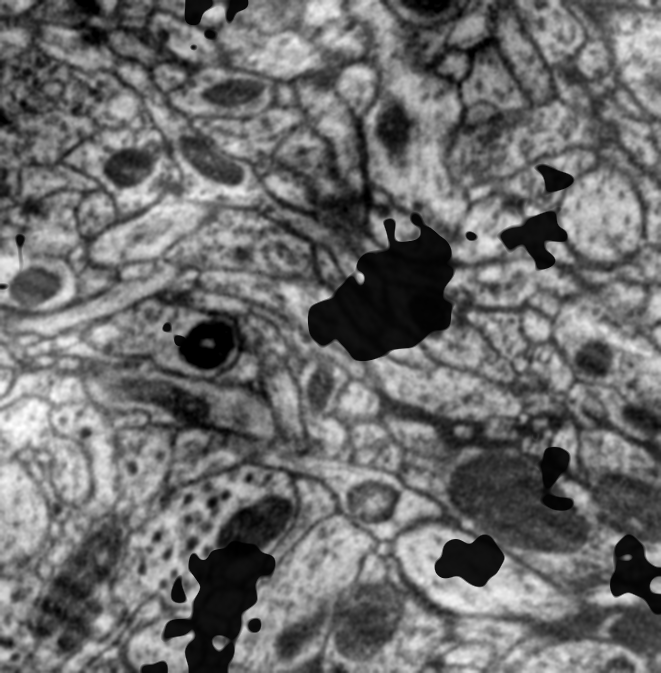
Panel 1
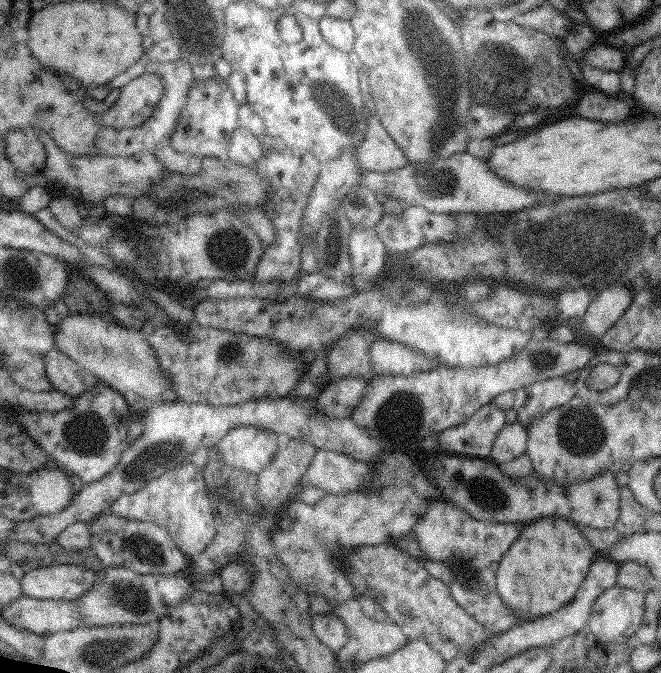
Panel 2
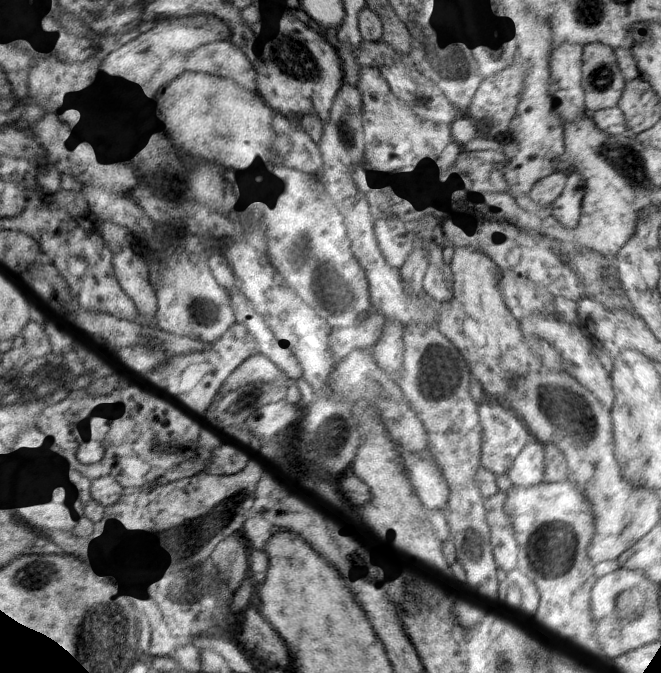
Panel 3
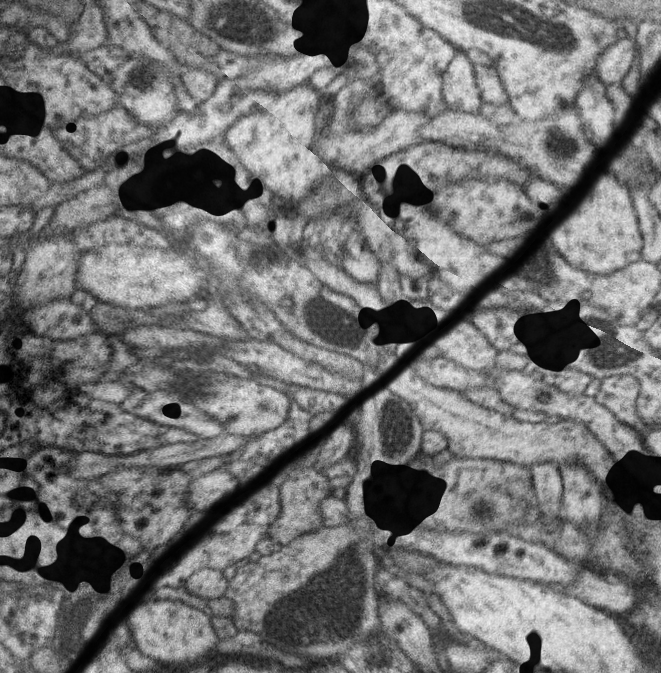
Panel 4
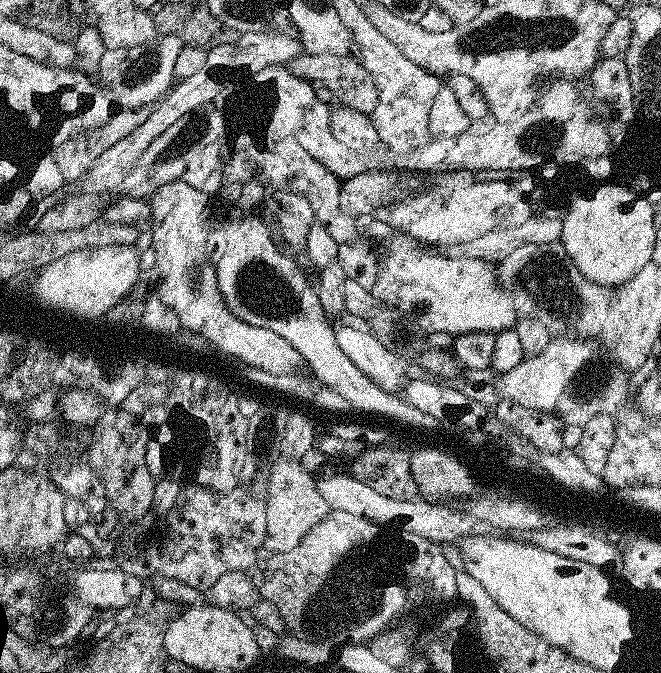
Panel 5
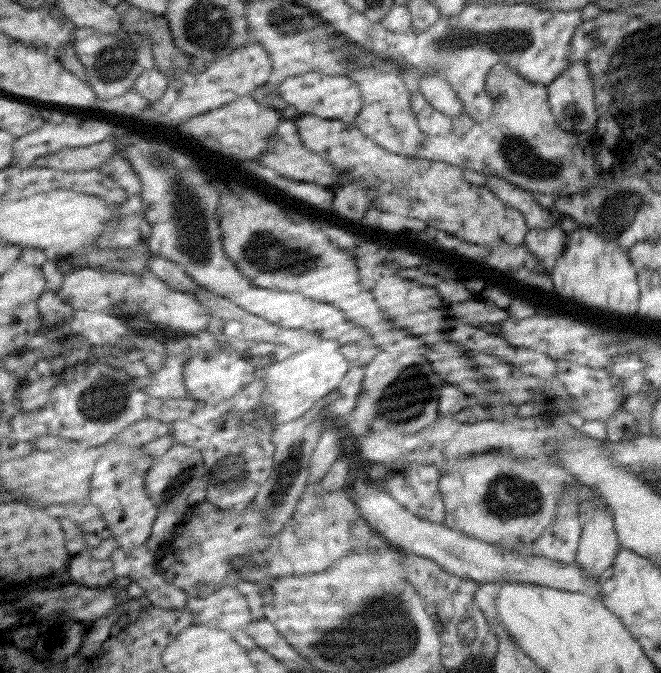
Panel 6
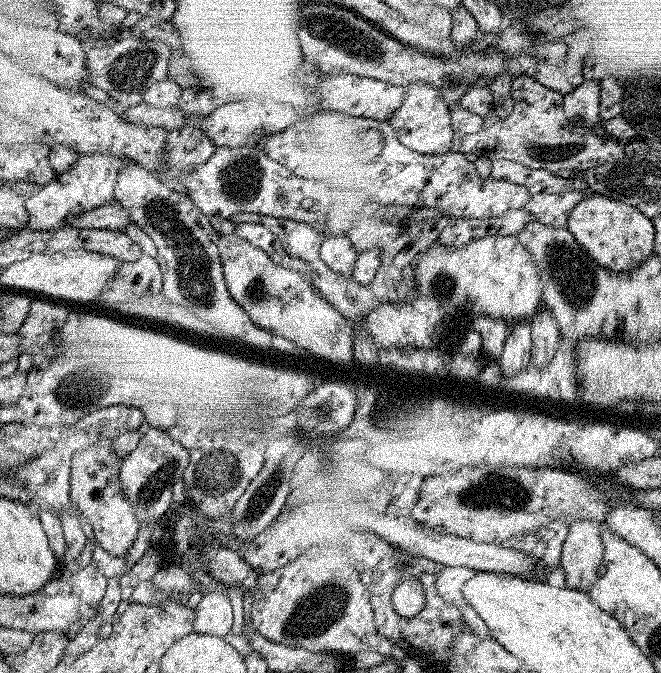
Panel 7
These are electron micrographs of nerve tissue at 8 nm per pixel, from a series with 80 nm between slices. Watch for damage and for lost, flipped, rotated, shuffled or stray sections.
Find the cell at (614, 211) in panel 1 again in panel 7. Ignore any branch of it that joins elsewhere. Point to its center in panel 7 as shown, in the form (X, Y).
(619, 234)

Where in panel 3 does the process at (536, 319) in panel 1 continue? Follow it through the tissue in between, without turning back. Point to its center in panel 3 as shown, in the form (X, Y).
(528, 471)

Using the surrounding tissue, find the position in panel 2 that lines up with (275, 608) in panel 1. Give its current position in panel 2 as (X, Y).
(390, 51)

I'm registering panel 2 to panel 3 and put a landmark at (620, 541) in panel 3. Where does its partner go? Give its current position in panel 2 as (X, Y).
(611, 493)

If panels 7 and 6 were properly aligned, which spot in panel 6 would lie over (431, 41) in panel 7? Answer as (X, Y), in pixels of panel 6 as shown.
(388, 39)

